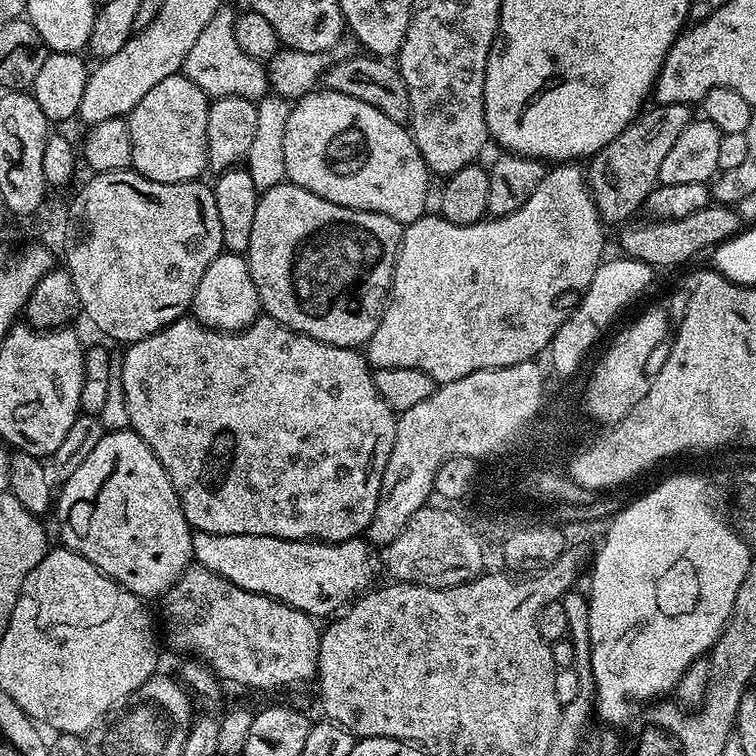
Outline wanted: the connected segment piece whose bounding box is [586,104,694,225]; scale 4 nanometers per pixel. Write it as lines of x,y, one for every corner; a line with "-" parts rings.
656,104
650,108
591,157
589,164
592,165
586,168
586,183
592,200
609,225
630,219
639,208
647,205
648,195
658,186
662,158
670,154
670,146
678,142
682,130
694,119
693,109
686,104

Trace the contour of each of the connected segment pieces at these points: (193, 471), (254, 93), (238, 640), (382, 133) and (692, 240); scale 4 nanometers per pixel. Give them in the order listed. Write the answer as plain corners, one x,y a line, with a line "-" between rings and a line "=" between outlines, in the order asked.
267,314
261,315
247,330
239,334
225,334
205,328
195,318
181,318
158,329
145,340
129,343
127,348
124,370
121,374
119,371
118,379
124,387
128,423
131,431
137,432
148,443
150,450
166,470
180,499
186,522
193,530
210,534
335,542
357,539
367,529
380,501
380,487
386,474
386,462
390,462
398,416
382,398
382,394
378,394
372,381
370,365
357,349
335,348
332,344
323,344
320,340
285,328
=
227,7
220,8
216,12
214,18
206,24
205,29
194,42
193,49
184,59
182,72
211,99
236,96
255,102
267,93
267,69
261,61
250,58
241,50
234,35
236,17
235,11
232,12
=
199,566
189,567
176,581
173,582
171,588
164,593
162,597
164,603
164,624
168,627
168,636
181,648
184,652
193,652
193,657
199,658
203,663
207,664
217,677
223,678
225,681
233,680
236,684
249,684
252,688
286,688
290,684
304,684
308,679
317,675
320,666
320,633
321,629
316,628
317,621
313,617
307,616
302,610
291,608
289,604
283,604
280,600
275,600
269,596
262,594
254,594
242,590
238,586
234,586
234,582
230,582
226,578
222,578
218,574
214,574
210,570
=
313,90
307,96
301,96
299,100
295,101
290,114
290,122
286,122
286,176
291,183
302,186
330,202
340,204
344,208
357,208
360,212
381,212
390,218
394,218
401,226
407,226
413,220
419,220
421,216
425,215
427,209
424,207
428,204
430,169
427,162
422,158
415,140
412,139
411,131
403,123
391,120
386,114
379,112
374,106
349,96
343,96
340,92
=
709,206
699,208
689,216
672,220
652,218
649,221
649,224
640,224
633,232
625,234
623,251
629,257
655,266
657,269
668,268
671,264
684,264
707,248
707,252
715,249
717,245
739,233
742,228
739,215
728,206

